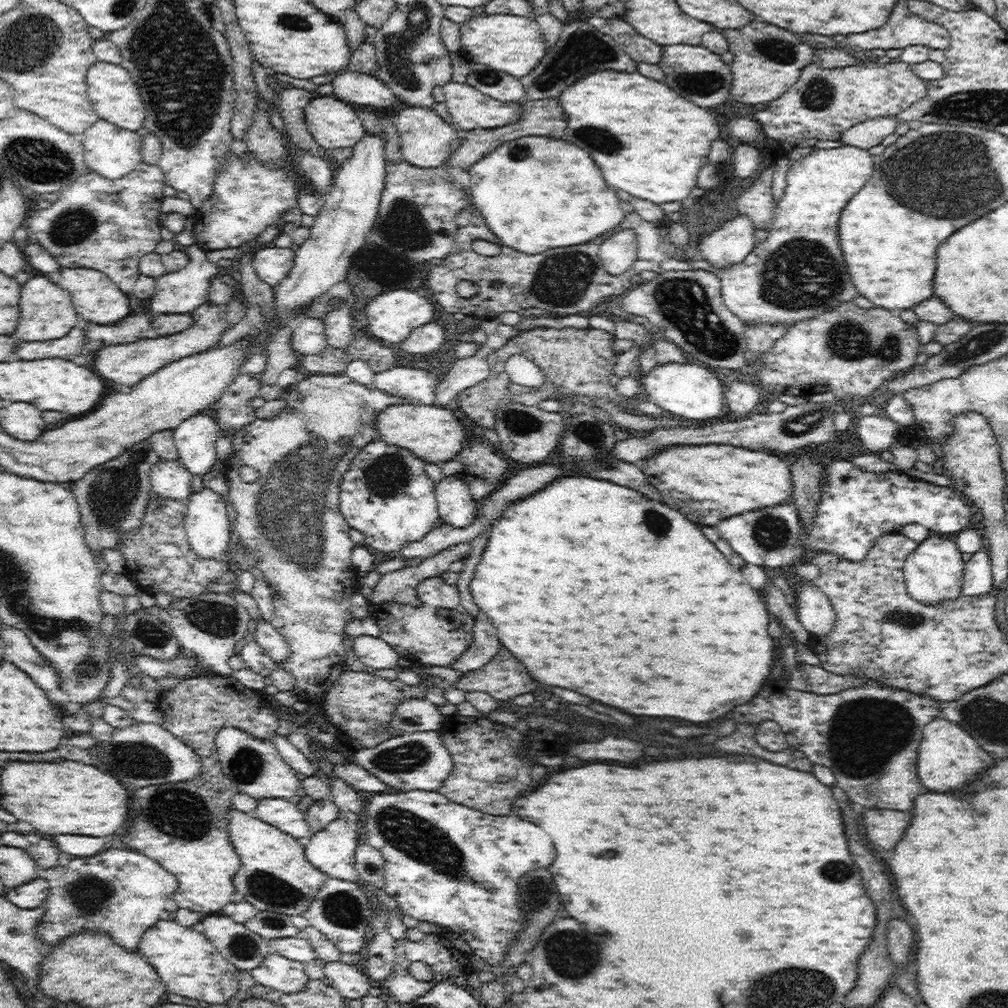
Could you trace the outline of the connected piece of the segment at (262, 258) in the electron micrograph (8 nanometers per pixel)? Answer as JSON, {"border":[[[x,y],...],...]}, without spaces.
{"border":[[[267,245],[254,252],[251,264],[258,277],[274,288],[291,272],[294,256],[295,252],[290,247]]]}

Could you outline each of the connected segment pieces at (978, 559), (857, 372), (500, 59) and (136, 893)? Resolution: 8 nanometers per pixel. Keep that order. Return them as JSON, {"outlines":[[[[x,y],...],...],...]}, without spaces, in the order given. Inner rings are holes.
{"outlines":[[[[987,545],[975,552],[964,564],[964,578],[961,594],[980,596],[993,589],[991,558]]],[[[844,302],[812,319],[792,324],[788,332],[785,332],[768,352],[759,354],[764,366],[757,372],[757,377],[766,400],[779,394],[808,397],[810,394],[830,391],[841,402],[865,402],[875,397],[875,393],[886,380],[916,364],[920,345],[917,327],[905,324],[896,312],[884,307],[862,309],[854,302]]],[[[485,14],[472,16],[460,25],[461,54],[473,62],[507,72],[516,78],[532,72],[547,52],[547,43],[533,16]]],[[[110,848],[88,858],[70,858],[66,866],[42,869],[39,876],[47,880],[49,896],[43,904],[43,917],[37,926],[37,937],[49,950],[60,940],[76,932],[107,932],[116,944],[136,951],[142,934],[160,920],[168,898],[178,888],[176,878],[152,858]]]]}

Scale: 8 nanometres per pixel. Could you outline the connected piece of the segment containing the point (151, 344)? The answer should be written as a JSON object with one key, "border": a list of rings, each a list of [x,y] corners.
{"border":[[[238,295],[223,305],[214,305],[207,300],[191,312],[193,323],[185,331],[174,335],[143,338],[133,343],[100,348],[91,355],[90,362],[94,362],[92,368],[102,378],[106,378],[107,384],[112,382],[114,386],[123,384],[127,388],[132,388],[146,376],[150,376],[152,372],[160,370],[171,362],[215,348],[224,332],[237,325],[245,314],[246,308]]]}

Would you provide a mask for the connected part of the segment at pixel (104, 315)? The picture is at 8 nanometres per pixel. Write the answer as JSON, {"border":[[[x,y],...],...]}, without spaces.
{"border":[[[60,268],[58,274],[62,274],[58,278],[59,286],[68,290],[75,312],[85,318],[86,322],[114,324],[130,314],[130,296],[102,272],[90,268]]]}

